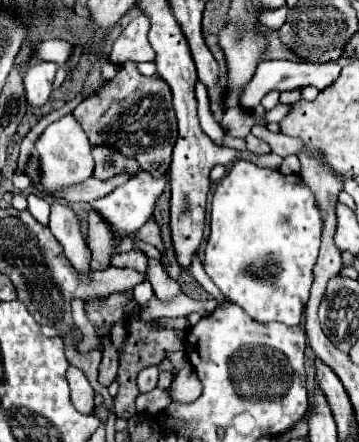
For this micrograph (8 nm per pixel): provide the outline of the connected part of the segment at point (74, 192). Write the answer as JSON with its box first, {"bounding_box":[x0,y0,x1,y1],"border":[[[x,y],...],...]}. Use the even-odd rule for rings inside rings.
{"bounding_box":[56,174,130,202],"border":[[[118,174],[116,178],[112,178],[112,182],[104,182],[104,180],[98,180],[98,178],[88,178],[88,180],[84,180],[84,182],[76,184],[76,186],[70,186],[70,188],[62,190],[62,192],[56,194],[56,196],[64,198],[66,202],[94,202],[94,200],[98,200],[98,198],[108,196],[112,190],[116,190],[116,186],[122,186],[128,178],[130,178],[130,174]]]}

